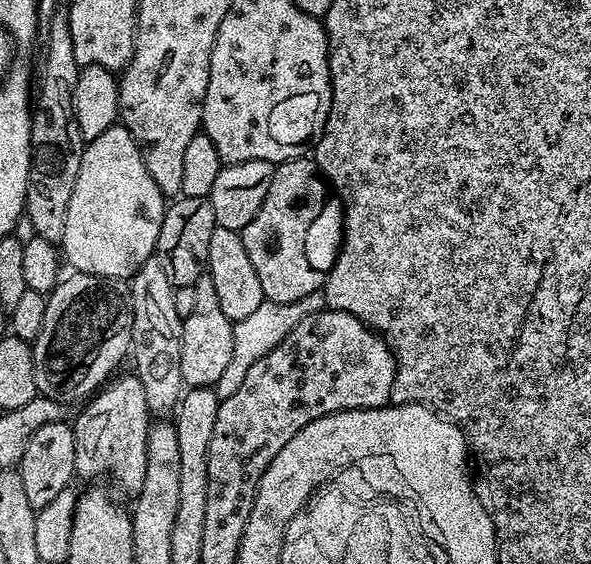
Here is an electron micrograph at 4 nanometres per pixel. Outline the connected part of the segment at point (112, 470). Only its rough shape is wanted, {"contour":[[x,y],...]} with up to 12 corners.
{"contour":[[134,374],[105,384],[71,425],[76,476],[128,498],[146,479],[150,413]]}

